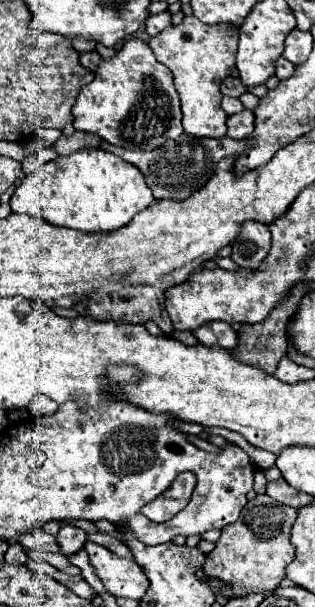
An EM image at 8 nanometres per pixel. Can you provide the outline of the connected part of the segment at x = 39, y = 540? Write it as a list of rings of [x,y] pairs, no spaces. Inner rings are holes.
[[[43,528],[23,534],[23,538],[19,538],[19,542],[25,548],[35,548],[35,550],[43,550],[43,552],[61,552],[55,536],[47,534]]]

